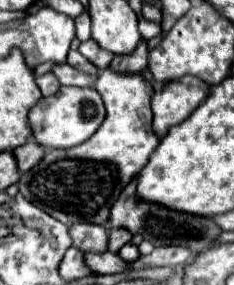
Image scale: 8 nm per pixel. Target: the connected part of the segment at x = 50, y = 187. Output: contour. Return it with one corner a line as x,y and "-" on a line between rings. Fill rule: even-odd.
107,69
101,71
101,75
97,77
95,89
103,97
107,109
107,117
103,125
97,129
97,133
91,139
83,141
81,145
69,149
49,149
43,161
35,165
35,169
23,173
21,181
17,183
19,193
23,197
27,197
33,205
39,205
39,209
43,209
47,215
55,217
57,221
63,221
63,225
73,225
73,223
103,225
103,221
107,221
107,213
111,211
111,205
117,201
123,187
137,177
139,169
143,169
143,165
149,161
149,155
159,145
159,137
151,129
153,87
143,77
143,73
117,73
113,69

